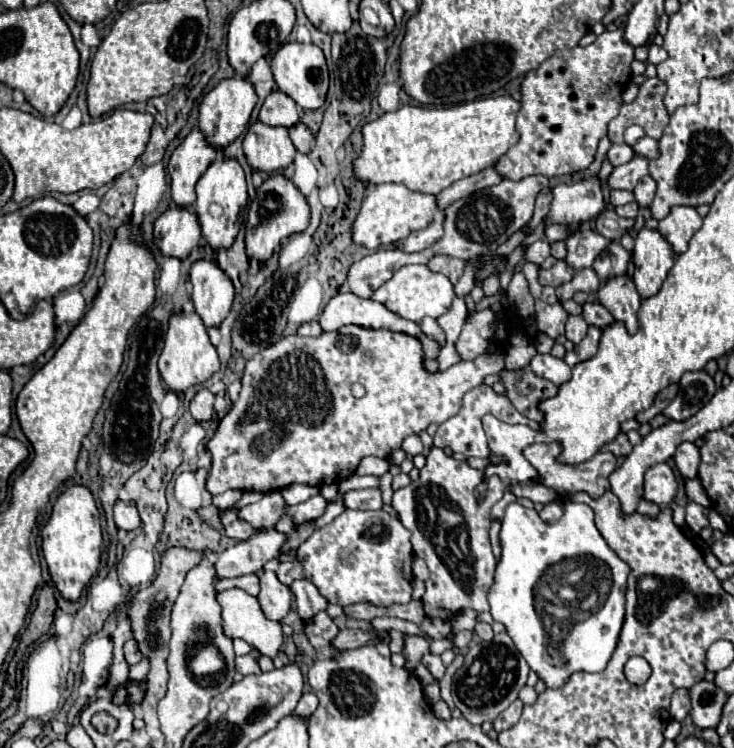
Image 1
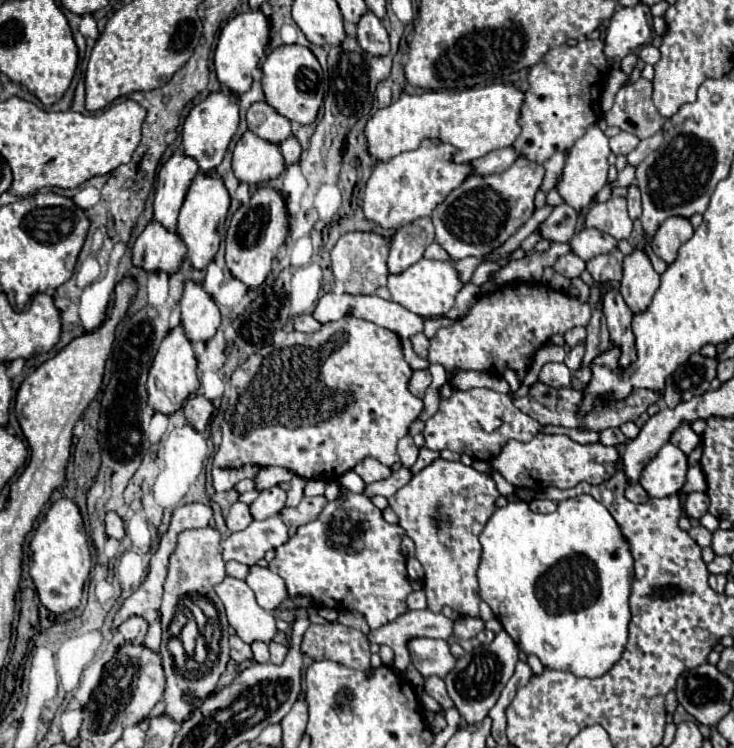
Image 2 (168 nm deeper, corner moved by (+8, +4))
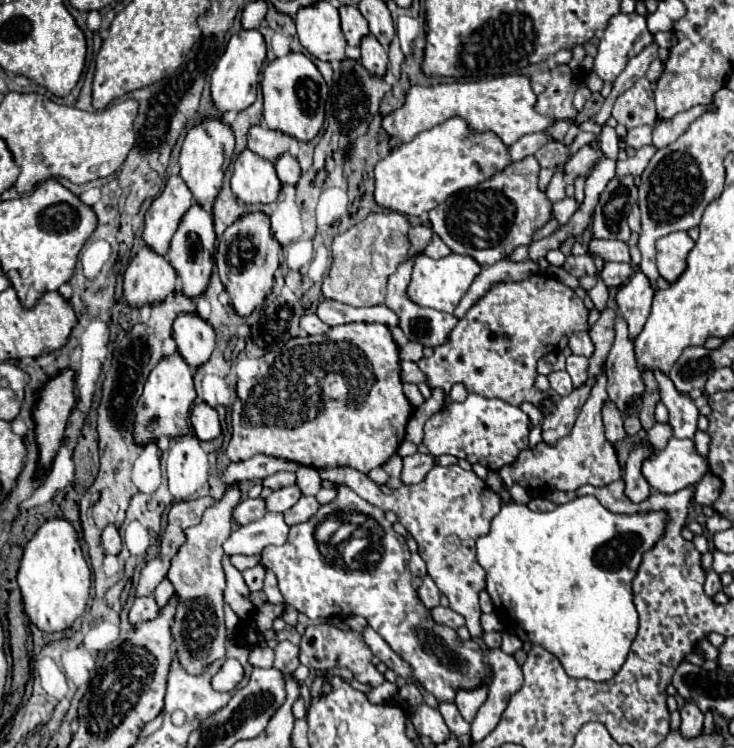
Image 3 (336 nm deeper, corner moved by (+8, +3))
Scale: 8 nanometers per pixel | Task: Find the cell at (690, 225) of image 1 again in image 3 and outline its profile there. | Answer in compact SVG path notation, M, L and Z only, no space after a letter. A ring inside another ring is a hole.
M685 231L669 233L669 235L665 235L665 237L661 237L661 239L657 241L657 269L659 269L661 277L663 277L667 283L675 283L675 281L683 275L683 271L685 271L685 267L687 267L685 259L687 259L689 251L693 249L693 245L695 245L695 241L693 241Z

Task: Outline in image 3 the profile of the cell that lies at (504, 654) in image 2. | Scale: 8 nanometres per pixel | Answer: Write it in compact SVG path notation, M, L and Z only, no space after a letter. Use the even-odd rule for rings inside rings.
M483 685L481 689L475 689L475 691L459 691L455 697L455 705L457 705L461 717L467 723L471 723L485 699L487 699L487 685Z

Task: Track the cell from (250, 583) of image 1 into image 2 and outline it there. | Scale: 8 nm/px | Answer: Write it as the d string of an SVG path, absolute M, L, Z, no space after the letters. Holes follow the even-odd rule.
M229 562L229 564L225 566L225 572L227 572L227 576L233 576L233 578L241 578L241 580L245 580L247 574L249 574L249 568L247 568L245 564L239 564L239 562Z

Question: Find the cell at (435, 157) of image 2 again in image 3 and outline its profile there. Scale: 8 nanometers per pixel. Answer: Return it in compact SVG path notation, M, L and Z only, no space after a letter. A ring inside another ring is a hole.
M451 117L445 123L415 135L413 141L395 147L385 159L381 159L375 165L375 201L403 215L421 215L441 205L449 195L467 187L475 187L477 183L483 183L485 179L491 179L495 173L503 171L507 165L511 165L509 147L495 133L491 131L473 133L469 131L469 125L465 123L465 119Z

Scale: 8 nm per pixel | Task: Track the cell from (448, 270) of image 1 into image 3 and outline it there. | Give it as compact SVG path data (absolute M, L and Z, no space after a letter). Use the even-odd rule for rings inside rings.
M433 235L433 239L429 241L429 245L425 247L423 251L427 257L433 257L433 259L441 259L441 257L447 257L451 251L449 247L439 239L439 235Z

